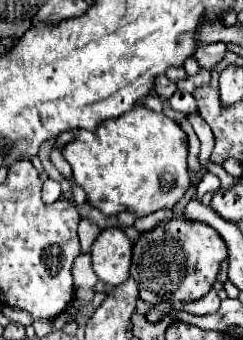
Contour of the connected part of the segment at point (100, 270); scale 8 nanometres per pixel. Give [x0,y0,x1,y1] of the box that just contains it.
[91,228,131,286]

